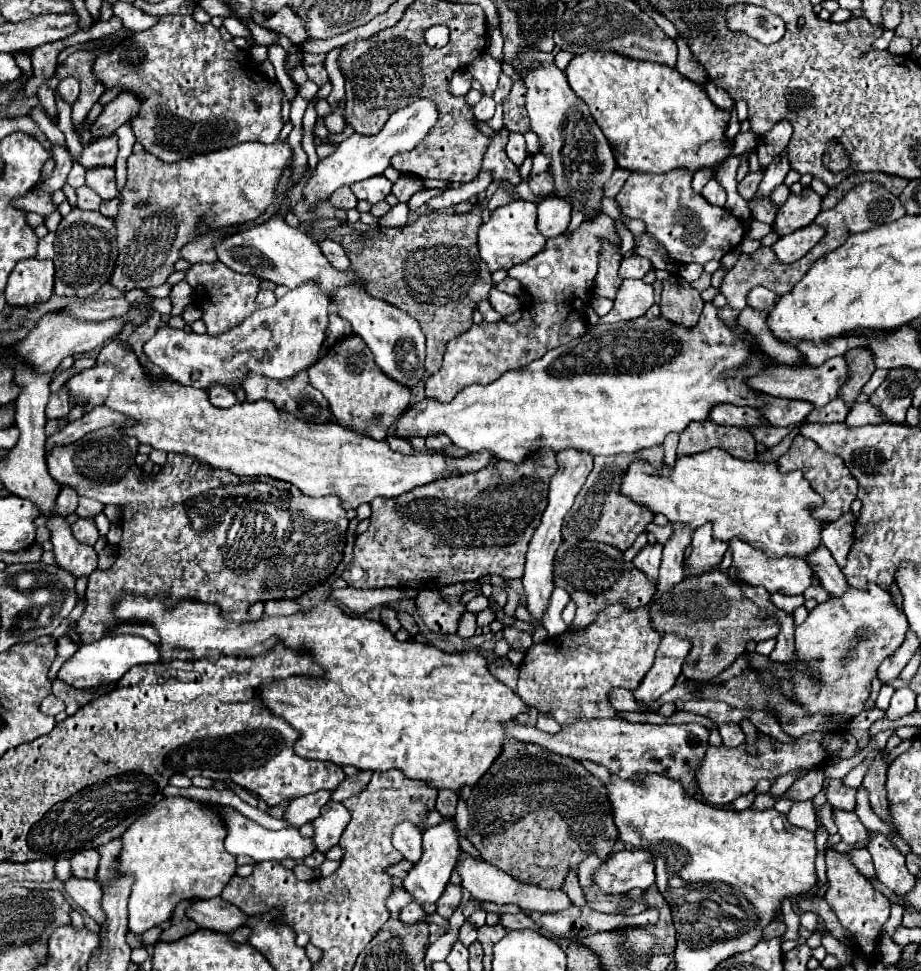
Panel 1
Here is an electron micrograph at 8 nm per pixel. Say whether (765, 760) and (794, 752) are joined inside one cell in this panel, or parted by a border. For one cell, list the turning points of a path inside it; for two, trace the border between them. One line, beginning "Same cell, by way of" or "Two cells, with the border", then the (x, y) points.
Same cell, by way of (778, 758)

